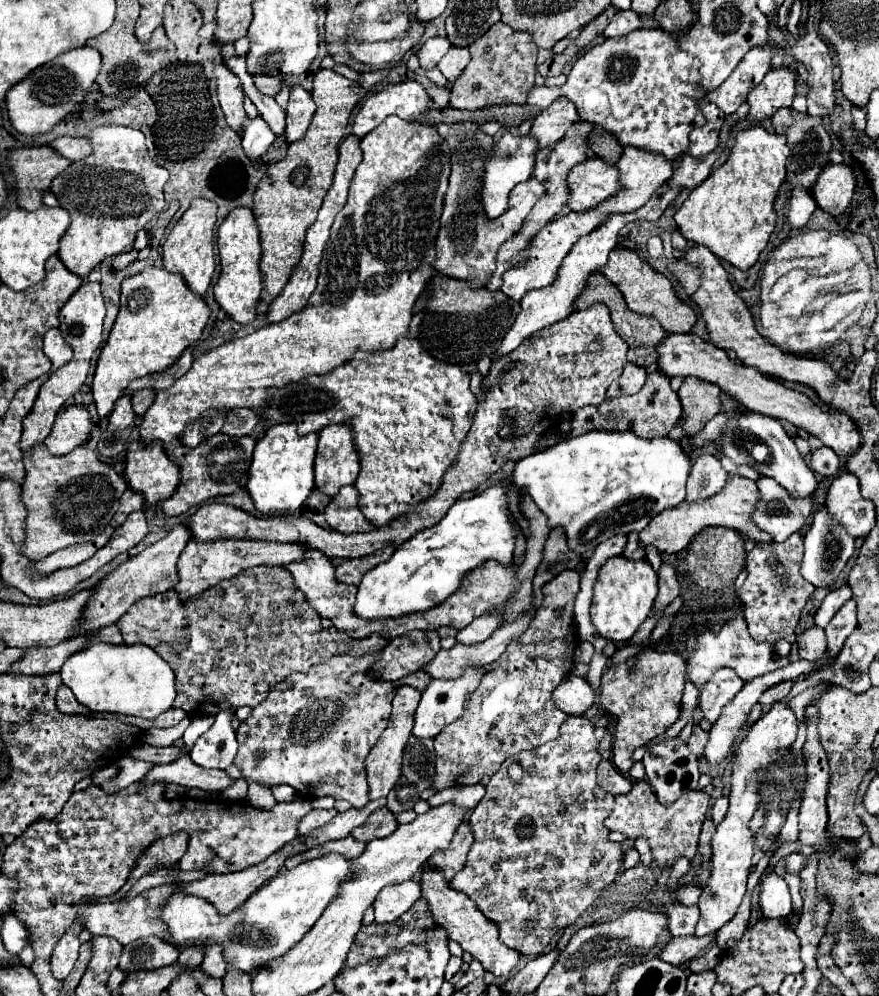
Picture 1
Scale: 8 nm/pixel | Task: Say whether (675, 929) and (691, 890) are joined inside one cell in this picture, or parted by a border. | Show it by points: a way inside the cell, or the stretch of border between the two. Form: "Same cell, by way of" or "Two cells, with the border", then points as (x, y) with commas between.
Two cells, with the border (676, 902), (680, 903), (680, 905), (685, 906), (698, 906)

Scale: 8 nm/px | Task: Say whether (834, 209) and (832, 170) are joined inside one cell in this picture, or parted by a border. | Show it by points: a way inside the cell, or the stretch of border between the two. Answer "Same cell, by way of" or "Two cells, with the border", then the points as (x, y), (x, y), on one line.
Same cell, by way of (830, 190)

